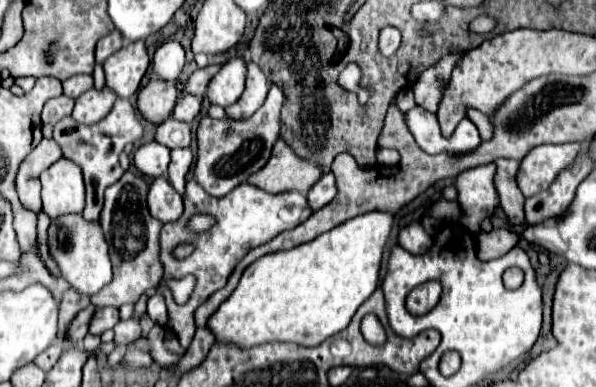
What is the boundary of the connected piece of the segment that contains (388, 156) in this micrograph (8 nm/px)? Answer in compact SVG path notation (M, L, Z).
M378 149L376 157L378 157L380 165L396 165L400 161L398 151L392 151L392 149Z

